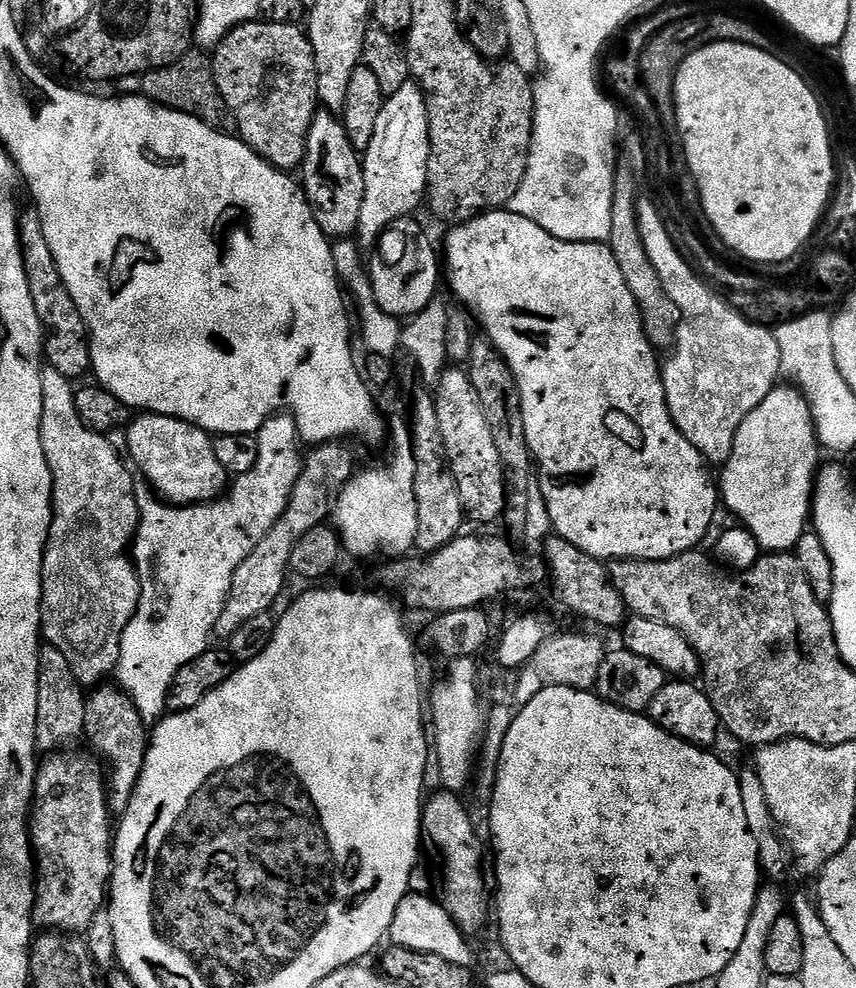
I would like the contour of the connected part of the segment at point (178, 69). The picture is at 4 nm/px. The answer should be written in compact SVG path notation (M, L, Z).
M189 54L183 56L178 62L174 62L165 68L156 68L153 72L146 72L139 77L139 91L155 104L161 104L163 108L169 108L175 112L186 114L190 118L198 118L206 126L210 126L219 132L231 133L234 121L226 102L216 85L216 79L212 73L212 65L209 57Z

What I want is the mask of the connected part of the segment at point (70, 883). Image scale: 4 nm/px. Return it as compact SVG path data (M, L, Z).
M61 750L39 761L36 770L36 794L30 813L30 835L32 837L32 850L36 862L36 904L32 907L32 919L39 927L41 924L41 929L65 934L83 933L90 927L94 917L105 907L106 897L110 892L112 850L114 847L114 820L108 810L108 790L106 787L105 769L95 755L75 756L74 753L75 751L72 750Z

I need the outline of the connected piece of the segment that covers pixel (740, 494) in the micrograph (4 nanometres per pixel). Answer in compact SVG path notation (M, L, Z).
M777 386L772 389L770 394L766 394L766 398L762 398L762 402L754 410L750 410L750 414L742 422L742 426L738 426L738 434L734 438L734 446L732 453L728 455L728 461L722 465L721 476L718 476L718 492L722 497L722 504L729 508L734 515L737 516L739 523L754 536L760 544L761 549L765 553L769 552L786 552L795 549L798 538L803 534L810 524L810 509L812 507L812 489L818 469L821 467L822 449L816 438L816 428L812 424L812 411L808 408L808 403L804 401L804 396L795 387Z

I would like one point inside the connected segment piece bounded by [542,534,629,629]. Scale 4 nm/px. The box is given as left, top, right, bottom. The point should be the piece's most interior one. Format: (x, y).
(579, 580)

